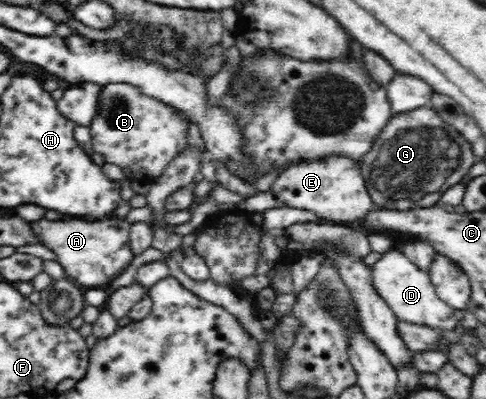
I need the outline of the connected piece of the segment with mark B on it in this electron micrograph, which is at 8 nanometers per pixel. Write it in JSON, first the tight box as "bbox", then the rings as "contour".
{"bbox":[90,83,190,186],"contour":[[[110,83],[100,87],[98,107],[90,123],[92,148],[117,164],[129,182],[149,186],[165,167],[187,146],[190,122],[171,105],[146,96],[137,86],[128,83]]]}

